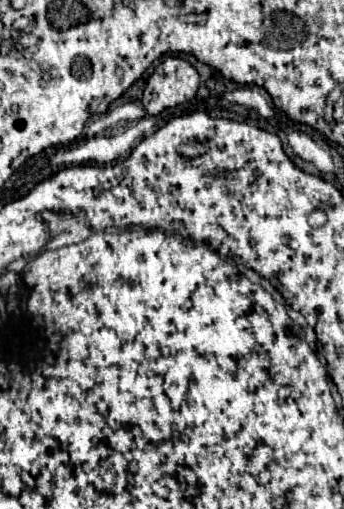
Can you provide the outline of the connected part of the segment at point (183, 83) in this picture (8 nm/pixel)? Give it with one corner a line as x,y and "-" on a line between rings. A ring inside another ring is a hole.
167,58
149,76
143,92
143,106
149,114
159,114
169,106
193,98
197,88
199,76
195,68
183,58

